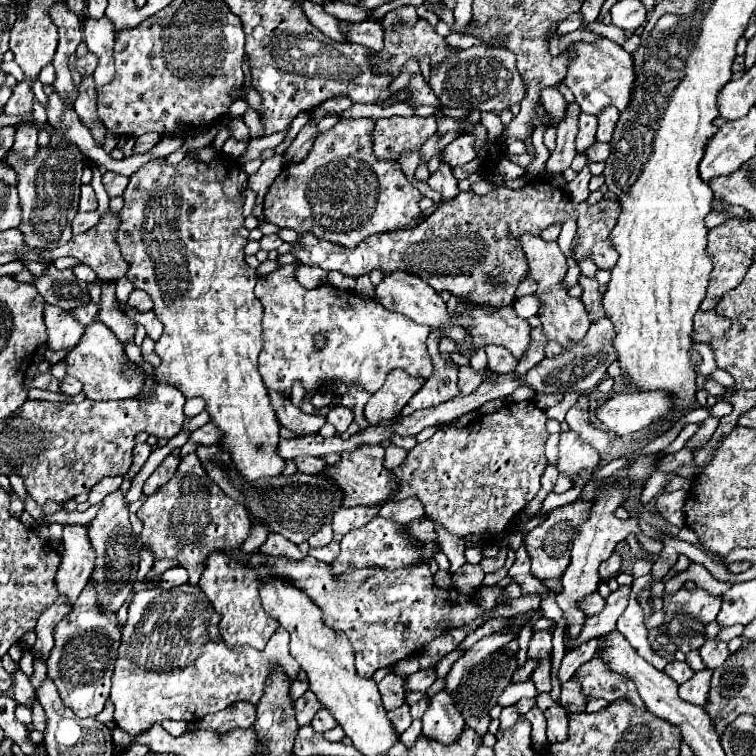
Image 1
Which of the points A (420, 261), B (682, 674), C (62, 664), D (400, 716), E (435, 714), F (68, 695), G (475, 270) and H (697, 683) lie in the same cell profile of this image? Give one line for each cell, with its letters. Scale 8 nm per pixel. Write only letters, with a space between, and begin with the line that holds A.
A G
B
C F
D
E
H

